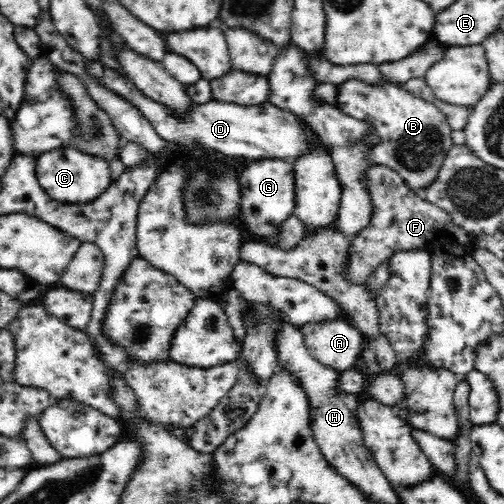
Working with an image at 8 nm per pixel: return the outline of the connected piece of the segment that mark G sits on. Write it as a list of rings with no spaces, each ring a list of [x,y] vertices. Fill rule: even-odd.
[[[276,157],[253,159],[239,174],[241,184],[241,216],[246,228],[259,240],[272,240],[280,232],[278,226],[295,214],[294,169],[290,160]]]

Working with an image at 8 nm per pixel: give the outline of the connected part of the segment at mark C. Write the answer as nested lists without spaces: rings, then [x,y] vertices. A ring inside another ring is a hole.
[[[72,147],[54,149],[41,154],[36,160],[35,167],[40,186],[49,197],[64,204],[92,202],[112,184],[108,161],[86,155]]]

